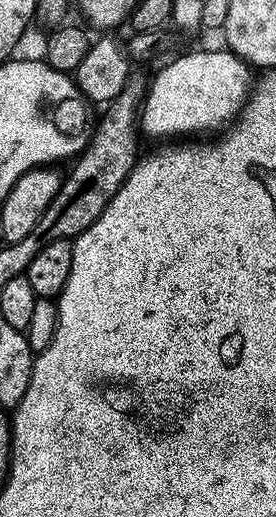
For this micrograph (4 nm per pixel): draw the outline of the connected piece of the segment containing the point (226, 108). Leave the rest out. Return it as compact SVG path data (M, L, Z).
M222 51L223 53L187 53L184 57L179 57L176 61L171 61L163 70L160 71L156 77L150 78L147 95L141 102L141 129L142 132L148 133L151 137L167 137L163 139L187 139L190 133L203 133L199 135L215 135L220 131L226 130L228 126L234 122L235 118L238 117L239 112L242 111L243 105L247 101L247 95L253 88L253 73L249 68L246 61L242 61L241 58L235 56L230 51Z

